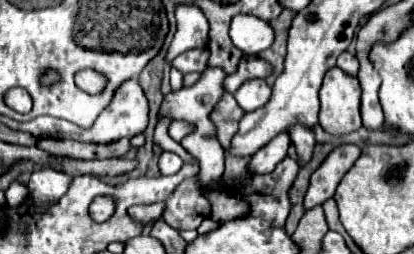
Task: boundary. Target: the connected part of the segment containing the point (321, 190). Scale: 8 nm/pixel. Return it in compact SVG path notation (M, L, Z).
M353 144L341 146L337 150L333 150L325 162L321 164L321 168L317 168L317 172L311 176L311 184L305 196L305 208L313 208L317 204L323 204L325 200L329 200L337 188L337 184L341 182L341 178L345 176L345 172L353 166L353 162L359 158L359 148Z

